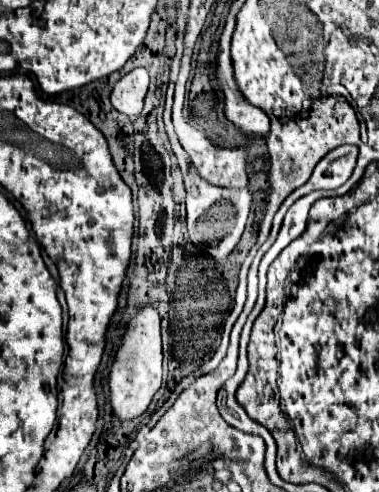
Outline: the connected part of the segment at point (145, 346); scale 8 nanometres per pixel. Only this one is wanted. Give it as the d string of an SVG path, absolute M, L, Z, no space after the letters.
M145 304L127 322L121 346L115 354L115 360L107 378L111 408L117 420L133 420L149 408L155 392L161 388L161 360L163 360L163 354L161 354L157 306Z

